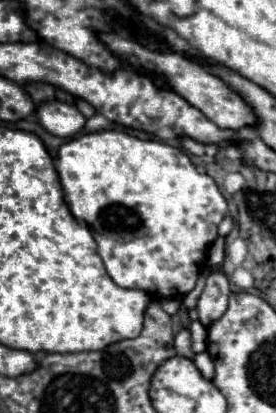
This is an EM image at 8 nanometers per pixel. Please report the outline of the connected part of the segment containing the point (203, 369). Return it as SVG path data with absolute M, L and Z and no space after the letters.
M199 353L199 355L195 355L193 363L195 363L195 367L199 369L199 373L201 373L205 379L211 381L211 379L215 377L215 367L213 367L213 361L211 361L211 357L209 357L207 353Z

